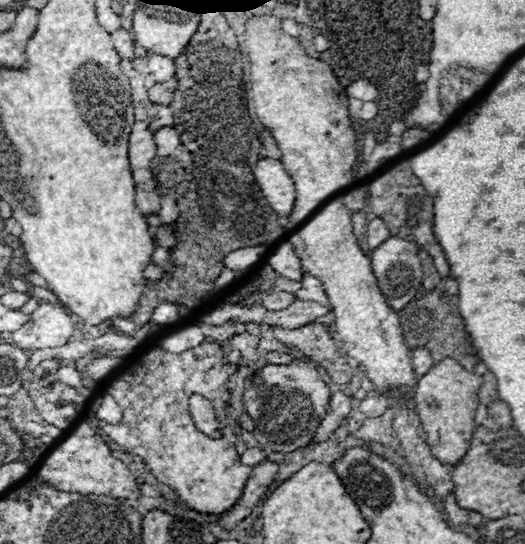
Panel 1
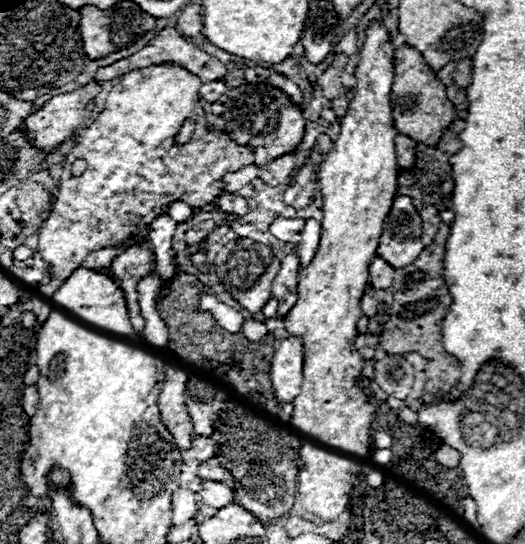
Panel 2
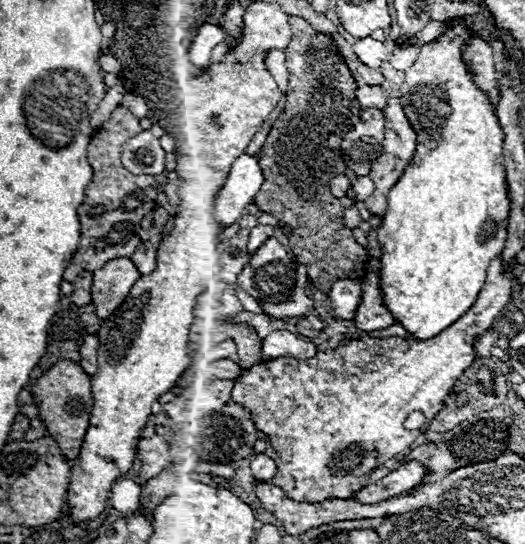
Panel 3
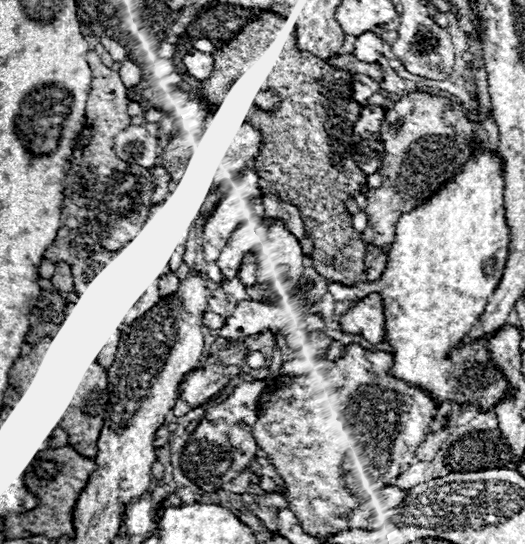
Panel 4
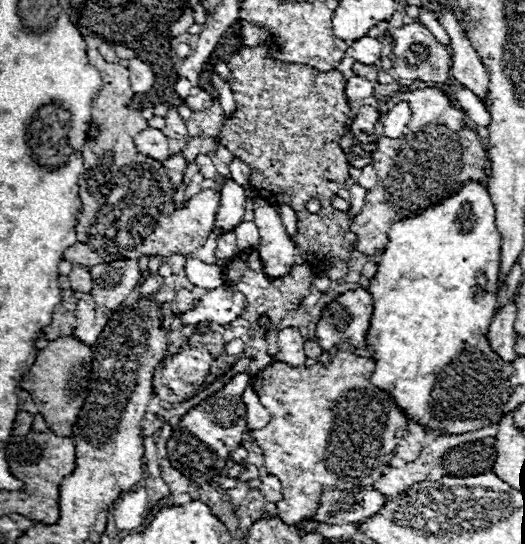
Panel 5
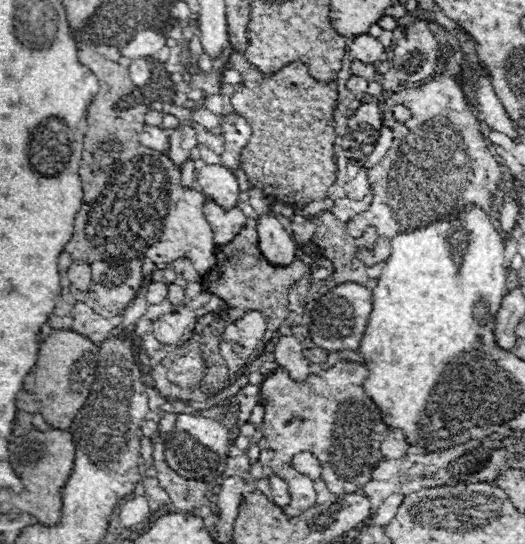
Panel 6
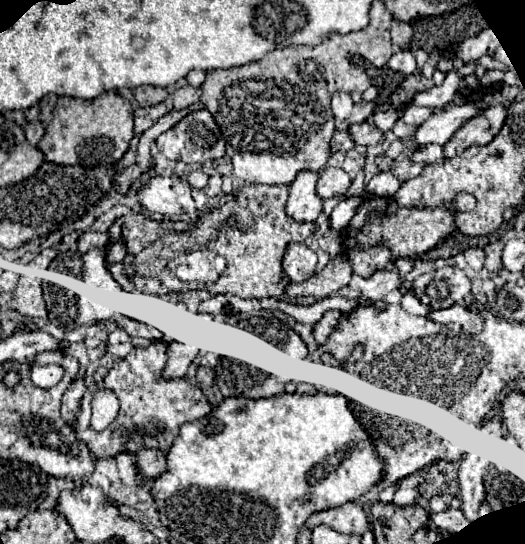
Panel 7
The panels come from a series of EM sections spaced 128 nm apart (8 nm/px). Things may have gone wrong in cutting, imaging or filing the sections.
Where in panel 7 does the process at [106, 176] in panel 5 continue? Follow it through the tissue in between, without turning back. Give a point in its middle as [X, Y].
[268, 137]

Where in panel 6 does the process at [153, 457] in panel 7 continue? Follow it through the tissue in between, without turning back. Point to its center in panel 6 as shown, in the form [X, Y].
[396, 448]

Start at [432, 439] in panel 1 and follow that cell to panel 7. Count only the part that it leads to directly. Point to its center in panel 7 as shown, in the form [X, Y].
[98, 132]

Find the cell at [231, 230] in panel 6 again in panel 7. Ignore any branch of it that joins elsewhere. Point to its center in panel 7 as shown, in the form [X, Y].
[302, 205]

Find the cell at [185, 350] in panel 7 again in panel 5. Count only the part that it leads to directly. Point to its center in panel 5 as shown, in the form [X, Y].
[291, 343]

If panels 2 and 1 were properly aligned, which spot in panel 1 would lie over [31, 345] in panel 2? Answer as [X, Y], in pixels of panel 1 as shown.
[16, 253]

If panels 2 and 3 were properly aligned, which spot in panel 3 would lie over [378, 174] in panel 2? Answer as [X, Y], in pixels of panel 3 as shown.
[123, 349]

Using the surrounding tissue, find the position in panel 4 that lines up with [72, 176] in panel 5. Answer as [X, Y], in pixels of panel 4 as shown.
[57, 172]

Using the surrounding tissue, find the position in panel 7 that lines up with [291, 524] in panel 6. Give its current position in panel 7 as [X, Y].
[44, 418]

